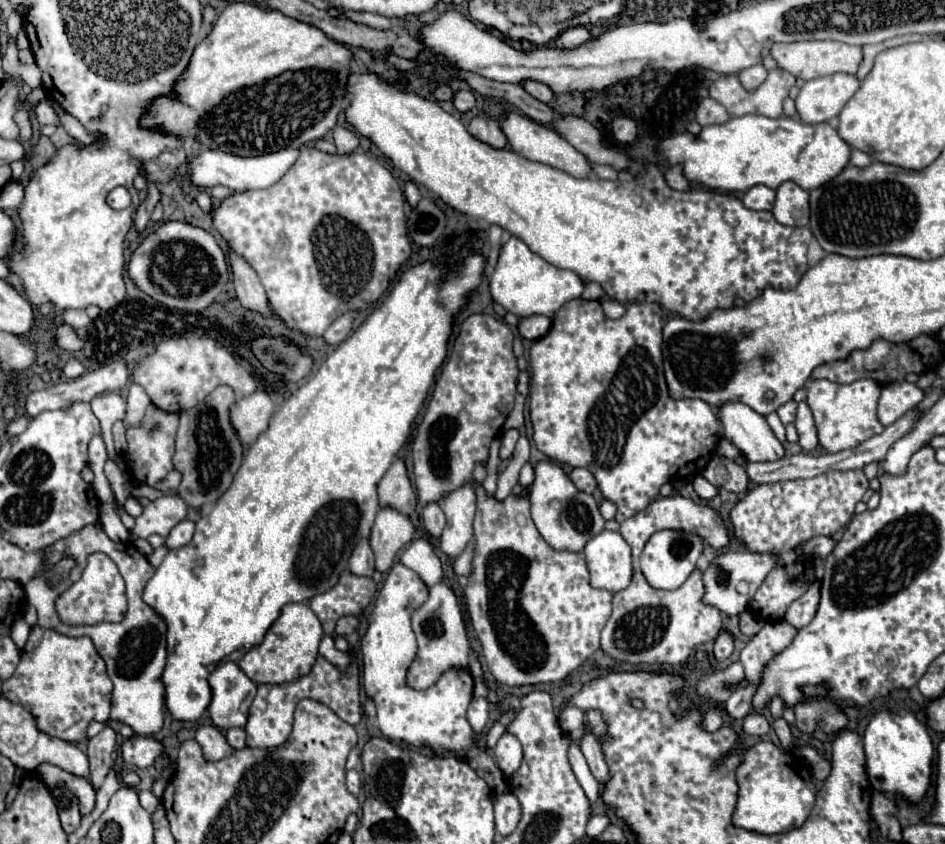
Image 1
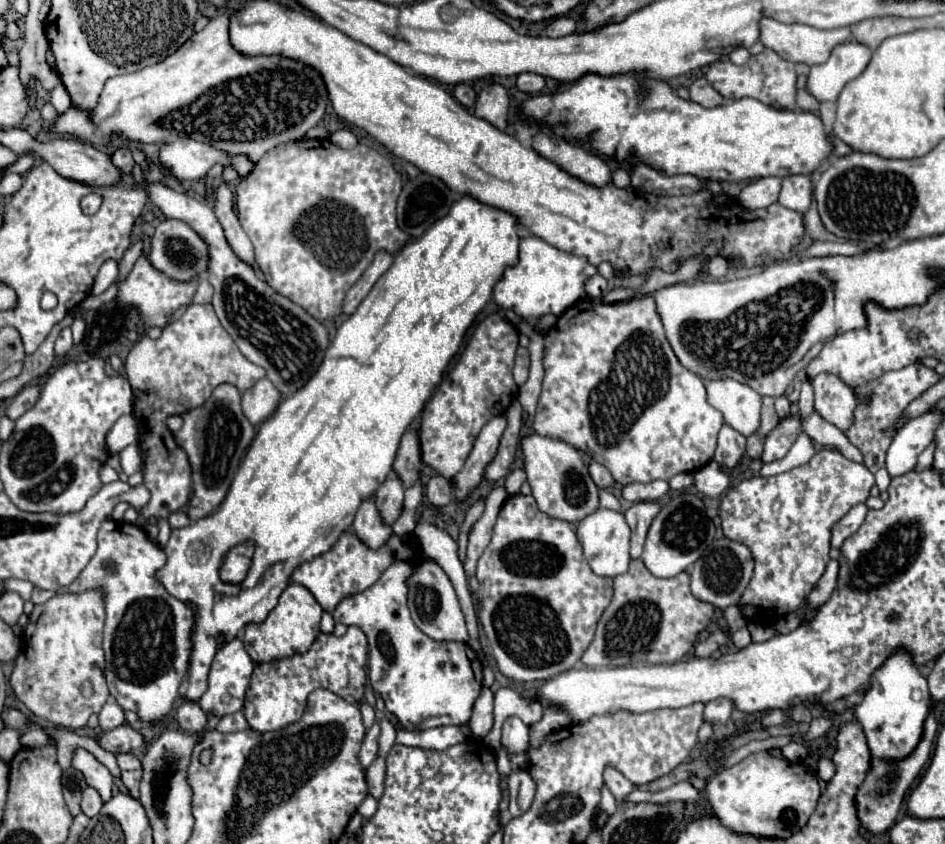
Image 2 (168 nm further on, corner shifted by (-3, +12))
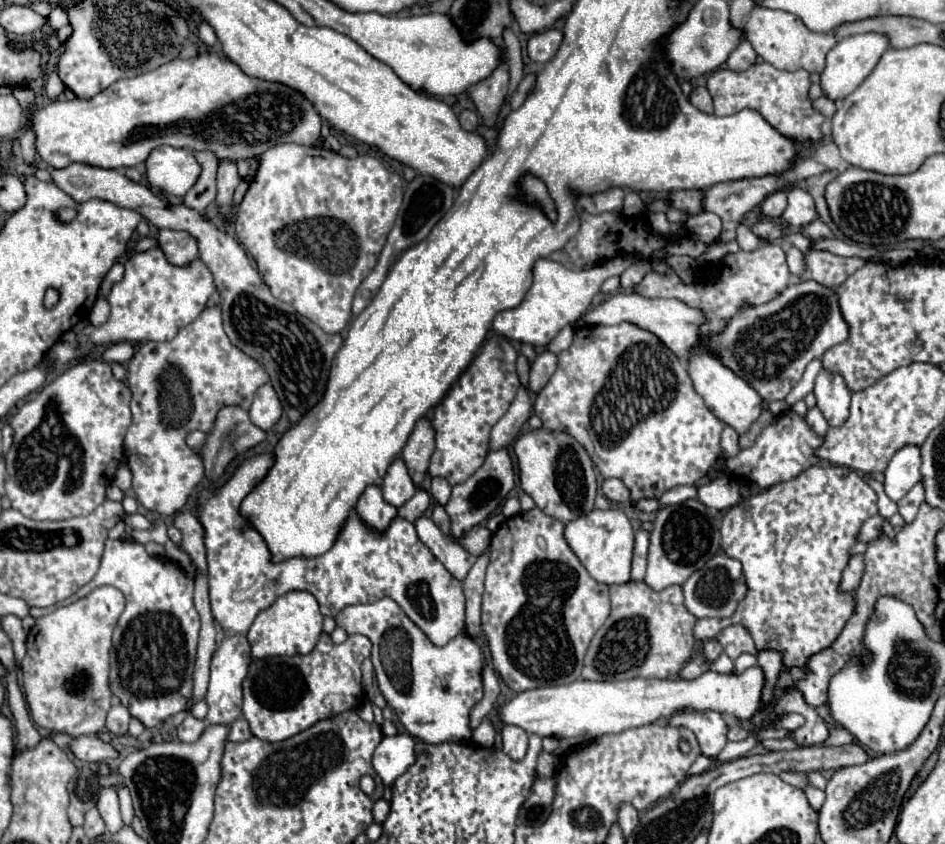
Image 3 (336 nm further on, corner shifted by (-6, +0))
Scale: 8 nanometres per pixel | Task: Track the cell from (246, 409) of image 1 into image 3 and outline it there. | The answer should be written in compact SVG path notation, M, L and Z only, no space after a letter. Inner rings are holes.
M269 383L261 385L261 389L257 389L253 405L249 409L249 417L263 431L269 431L279 421L281 403L279 403L279 397L277 397L275 389Z

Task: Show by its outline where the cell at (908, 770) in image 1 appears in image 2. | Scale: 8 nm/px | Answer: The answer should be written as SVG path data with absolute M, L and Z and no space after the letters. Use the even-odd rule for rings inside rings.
M898 651L886 659L886 665L872 677L870 689L864 693L862 703L856 707L856 719L860 721L872 757L886 761L902 761L918 747L924 735L924 721L928 717L928 683L920 669L912 663L906 651Z

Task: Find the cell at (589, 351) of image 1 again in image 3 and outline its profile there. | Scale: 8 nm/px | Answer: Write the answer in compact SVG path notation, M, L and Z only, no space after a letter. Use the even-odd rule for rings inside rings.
M619 323L619 325L613 325L613 327L603 327L603 325L591 325L591 327L583 325L583 327L579 327L575 331L575 337L573 337L571 347L567 351L561 351L559 353L557 371L547 381L547 385L537 393L537 399L535 399L535 407L533 409L535 409L535 415L539 415L539 419L543 421L543 427L545 429L561 429L561 431L571 433L587 449L587 453L591 455L591 459L597 465L599 473L603 475L603 479L611 479L611 477L621 479L629 487L633 501L639 501L639 499L659 499L665 491L669 491L669 489L673 489L677 485L693 485L699 477L707 475L709 467L721 455L719 439L721 439L723 423L721 423L721 419L717 419L707 409L703 397L695 393L683 361L671 349L667 349L661 343L659 337L655 337L653 333L649 333L645 329L639 329L639 327L631 325L631 323Z

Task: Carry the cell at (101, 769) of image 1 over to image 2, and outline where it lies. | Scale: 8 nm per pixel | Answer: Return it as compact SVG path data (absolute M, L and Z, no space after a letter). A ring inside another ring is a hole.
M110 699L110 701L102 707L102 711L100 711L100 715L98 715L100 731L102 731L102 733L112 731L114 727L120 727L122 723L124 723L124 709L122 709L114 699Z

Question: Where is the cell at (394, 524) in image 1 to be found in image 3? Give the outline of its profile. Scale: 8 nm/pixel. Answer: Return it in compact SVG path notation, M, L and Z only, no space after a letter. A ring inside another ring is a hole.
M401 457L391 461L381 489L383 489L385 501L389 501L395 507L401 507L407 499L411 499L415 495L417 487L411 481L411 477L407 473L407 467L405 467L405 461Z

